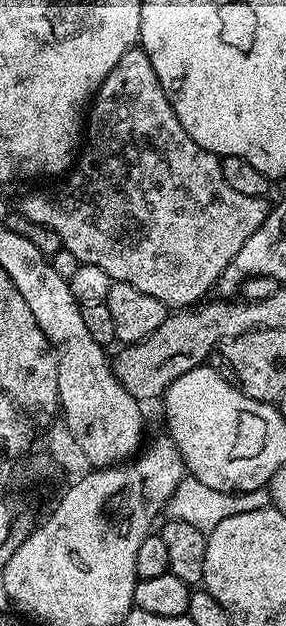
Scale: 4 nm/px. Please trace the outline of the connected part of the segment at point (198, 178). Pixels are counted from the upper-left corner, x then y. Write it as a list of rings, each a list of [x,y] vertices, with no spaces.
[[[135,46],[127,53],[123,53],[117,69],[109,75],[107,85],[102,87],[96,98],[92,100],[91,110],[87,115],[87,143],[88,139],[89,148],[86,151],[84,148],[80,152],[71,174],[68,176],[69,183],[63,184],[54,195],[44,195],[41,191],[31,192],[21,203],[20,214],[39,225],[47,225],[47,229],[59,233],[62,248],[75,253],[78,264],[86,263],[103,269],[103,273],[107,273],[107,277],[112,282],[135,285],[135,289],[143,289],[143,293],[151,293],[151,297],[155,297],[155,301],[163,301],[163,305],[167,309],[188,309],[200,304],[208,296],[205,294],[216,288],[223,269],[227,269],[227,265],[231,265],[235,253],[239,253],[239,249],[243,249],[243,241],[247,241],[247,237],[251,237],[251,233],[255,233],[255,229],[259,229],[259,225],[263,225],[263,221],[269,215],[270,204],[262,197],[246,197],[244,193],[231,189],[231,185],[227,185],[227,181],[223,181],[221,159],[207,149],[195,145],[195,141],[191,141],[191,137],[187,137],[187,129],[183,129],[183,125],[179,125],[179,117],[175,117],[175,113],[167,101],[167,93],[163,93],[163,85],[159,85],[155,65],[151,65],[147,53],[141,50],[140,46]]]

